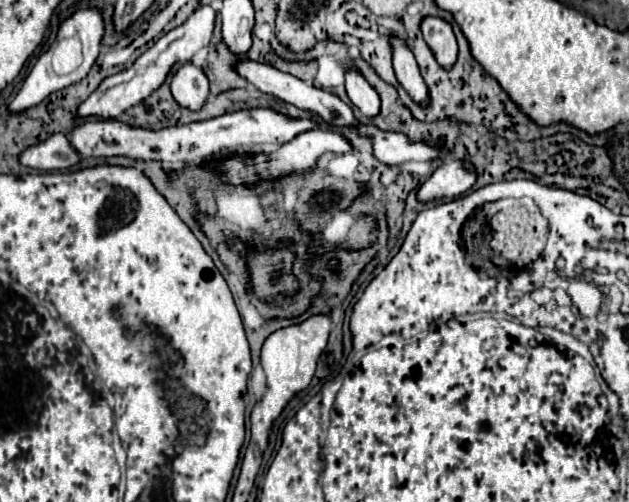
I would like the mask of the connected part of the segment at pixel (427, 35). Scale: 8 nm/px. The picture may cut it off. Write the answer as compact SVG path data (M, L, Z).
M426 17L422 21L422 37L430 51L434 53L438 65L444 69L452 69L458 55L458 45L452 27L444 19Z

